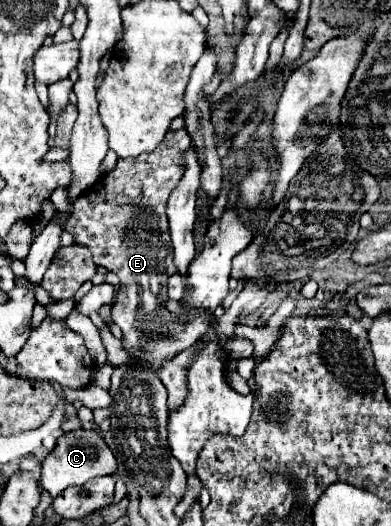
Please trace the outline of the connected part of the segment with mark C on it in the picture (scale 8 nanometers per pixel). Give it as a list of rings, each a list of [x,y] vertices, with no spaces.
[[[79,428],[79,430],[63,434],[57,440],[55,448],[51,450],[51,454],[43,460],[39,486],[41,486],[41,490],[49,492],[55,498],[69,486],[85,484],[87,480],[97,478],[97,476],[115,474],[115,470],[117,470],[117,460],[113,456],[111,448],[105,444],[105,440],[97,434],[97,430],[83,430],[83,428]]]

